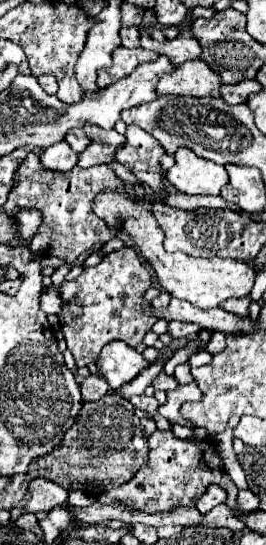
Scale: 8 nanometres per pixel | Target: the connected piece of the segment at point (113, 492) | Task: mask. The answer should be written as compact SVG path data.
M155 431L149 437L149 465L145 465L129 483L121 487L111 487L103 491L97 501L103 505L121 503L129 509L139 509L145 513L161 513L171 507L193 507L195 501L207 491L211 483L221 485L227 491L227 505L235 509L235 497L237 497L237 487L233 481L227 477L223 471L221 459L215 453L215 441L183 441L177 439L171 431Z

